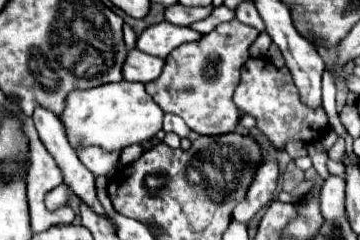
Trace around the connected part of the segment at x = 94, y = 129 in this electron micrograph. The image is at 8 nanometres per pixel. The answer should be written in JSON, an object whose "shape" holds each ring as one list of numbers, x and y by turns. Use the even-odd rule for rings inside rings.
{"shape":[[131,81,105,83,101,87,91,87,91,91,71,91,65,99,65,109,59,119,65,127,69,143,75,149,95,145,105,151,121,151,131,143,149,141,163,127,161,107,145,93,145,85]]}

